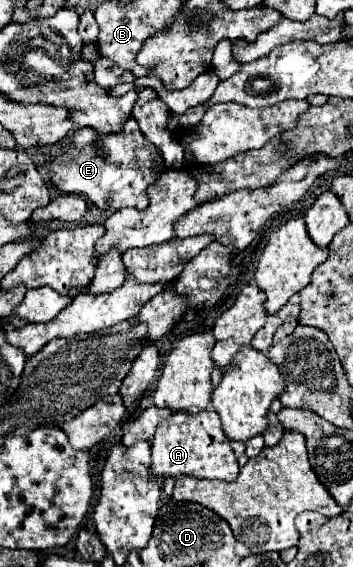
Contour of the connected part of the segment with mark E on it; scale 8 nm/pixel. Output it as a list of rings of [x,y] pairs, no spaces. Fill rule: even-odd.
[[[135,118],[125,122],[123,130],[117,134],[101,136],[93,130],[79,130],[71,136],[71,144],[65,158],[55,158],[45,166],[53,174],[53,184],[69,194],[79,194],[91,200],[97,208],[137,208],[145,210],[149,206],[147,188],[153,186],[165,172],[163,158],[151,142],[143,136]]]

